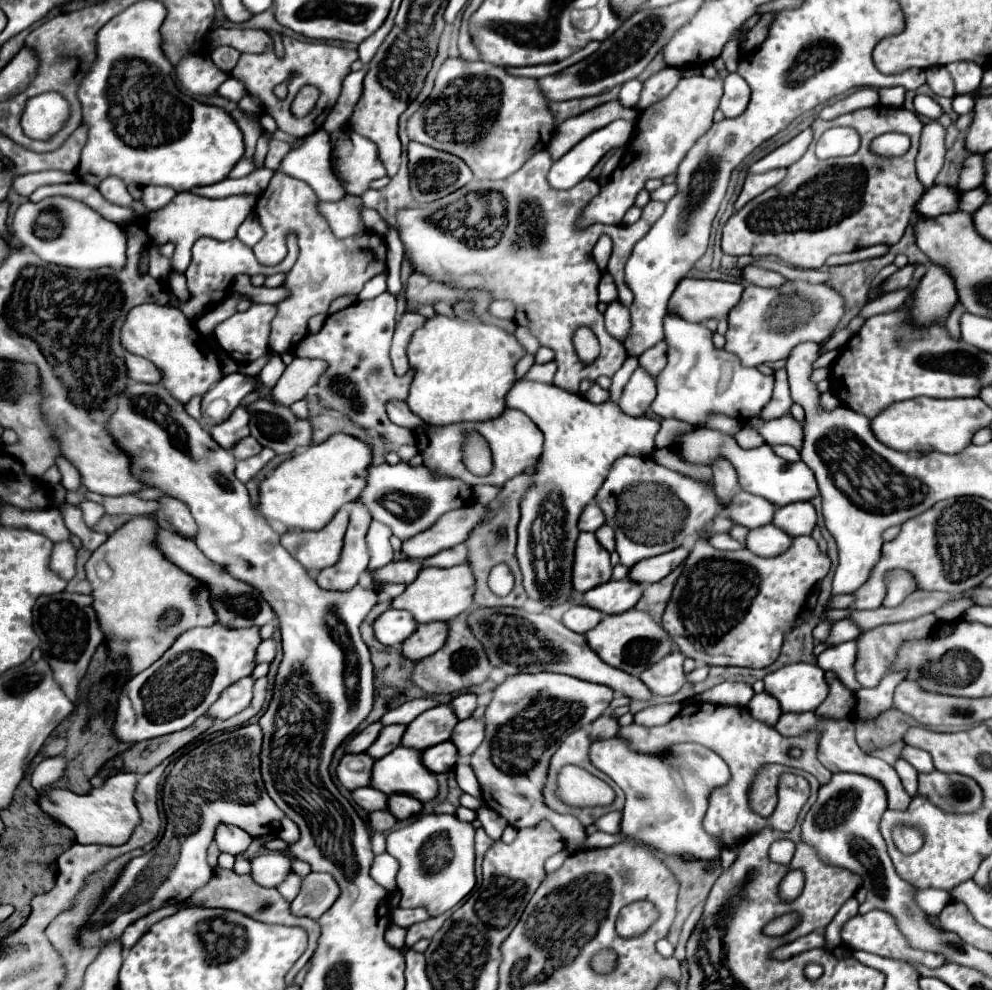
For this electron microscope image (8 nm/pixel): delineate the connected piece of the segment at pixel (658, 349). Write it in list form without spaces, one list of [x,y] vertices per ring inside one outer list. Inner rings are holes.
[[[659,341],[657,345],[653,345],[651,349],[647,349],[645,353],[639,355],[639,365],[653,377],[657,377],[665,365],[667,365],[667,345],[665,341]]]

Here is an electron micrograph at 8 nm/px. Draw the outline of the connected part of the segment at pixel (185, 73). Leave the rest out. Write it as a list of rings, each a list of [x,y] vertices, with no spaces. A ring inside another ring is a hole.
[[[197,53],[183,55],[179,65],[175,67],[175,73],[179,83],[193,95],[213,95],[229,77],[211,61],[211,57],[203,57]]]

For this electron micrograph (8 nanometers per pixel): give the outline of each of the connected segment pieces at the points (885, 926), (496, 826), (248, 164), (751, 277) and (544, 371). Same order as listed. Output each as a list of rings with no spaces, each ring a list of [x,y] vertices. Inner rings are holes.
[[[878,909],[869,911],[867,915],[851,917],[841,929],[841,939],[851,951],[869,951],[869,953],[877,953],[877,955],[889,957],[889,959],[897,959],[897,961],[905,961],[905,963],[921,963],[927,967],[939,967],[945,963],[945,959],[937,957],[935,953],[911,949],[909,943],[905,941],[905,937],[899,933],[895,919],[886,911]]]
[[[481,805],[479,809],[477,809],[477,819],[481,821],[481,825],[483,825],[483,829],[487,831],[487,835],[491,837],[491,839],[501,839],[501,833],[503,833],[503,829],[507,827],[507,821],[495,811],[495,809],[491,809],[491,807],[487,807],[487,805]]]
[[[241,159],[241,161],[231,169],[231,173],[229,173],[227,177],[229,177],[229,179],[237,179],[237,177],[245,177],[245,175],[249,175],[251,171],[255,171],[253,159]]]
[[[745,267],[743,277],[747,283],[753,281],[753,285],[759,285],[759,287],[781,287],[787,281],[781,273],[767,271],[761,267]]]
[[[555,361],[545,363],[545,365],[533,365],[533,367],[529,369],[529,373],[527,373],[523,379],[529,381],[541,381],[541,383],[553,383],[555,371],[557,371]]]

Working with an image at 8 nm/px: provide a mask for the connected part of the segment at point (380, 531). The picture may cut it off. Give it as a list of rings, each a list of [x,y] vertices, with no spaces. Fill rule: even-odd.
[[[371,521],[367,531],[367,547],[369,547],[369,565],[365,575],[371,577],[373,571],[385,567],[393,561],[393,547],[389,543],[391,529],[379,521]]]

